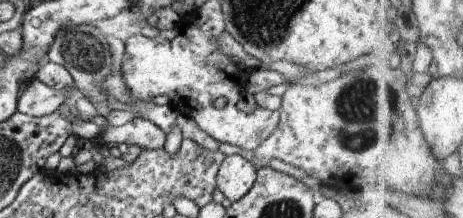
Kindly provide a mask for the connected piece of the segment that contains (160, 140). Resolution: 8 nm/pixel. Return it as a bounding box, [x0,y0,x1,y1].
[99,118,166,149]

